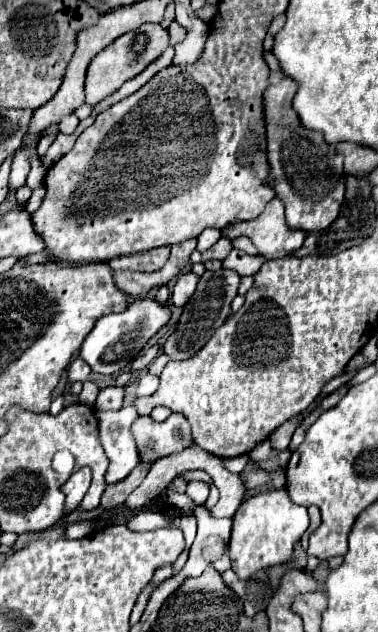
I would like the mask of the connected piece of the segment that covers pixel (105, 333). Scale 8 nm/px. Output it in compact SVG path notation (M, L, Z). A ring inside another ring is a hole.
M140 298L134 300L124 312L120 314L108 314L102 316L92 332L86 336L78 358L82 358L92 372L114 376L122 372L144 348L144 344L170 320L170 310L166 306L160 306L154 298Z

